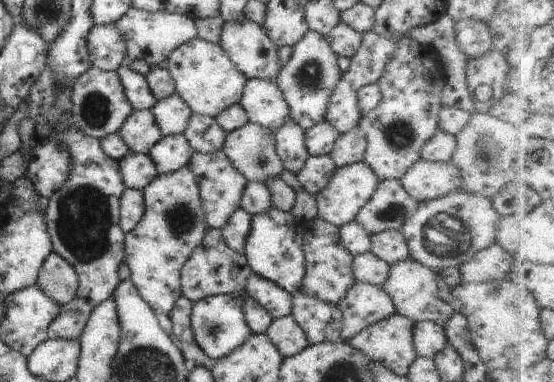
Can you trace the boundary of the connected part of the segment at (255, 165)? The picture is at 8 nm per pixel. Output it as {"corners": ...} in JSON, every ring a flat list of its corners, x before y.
{"corners":[[251,122,227,133,223,153,247,181,264,184,266,179,279,178,284,169,280,157,276,154,274,132]]}

